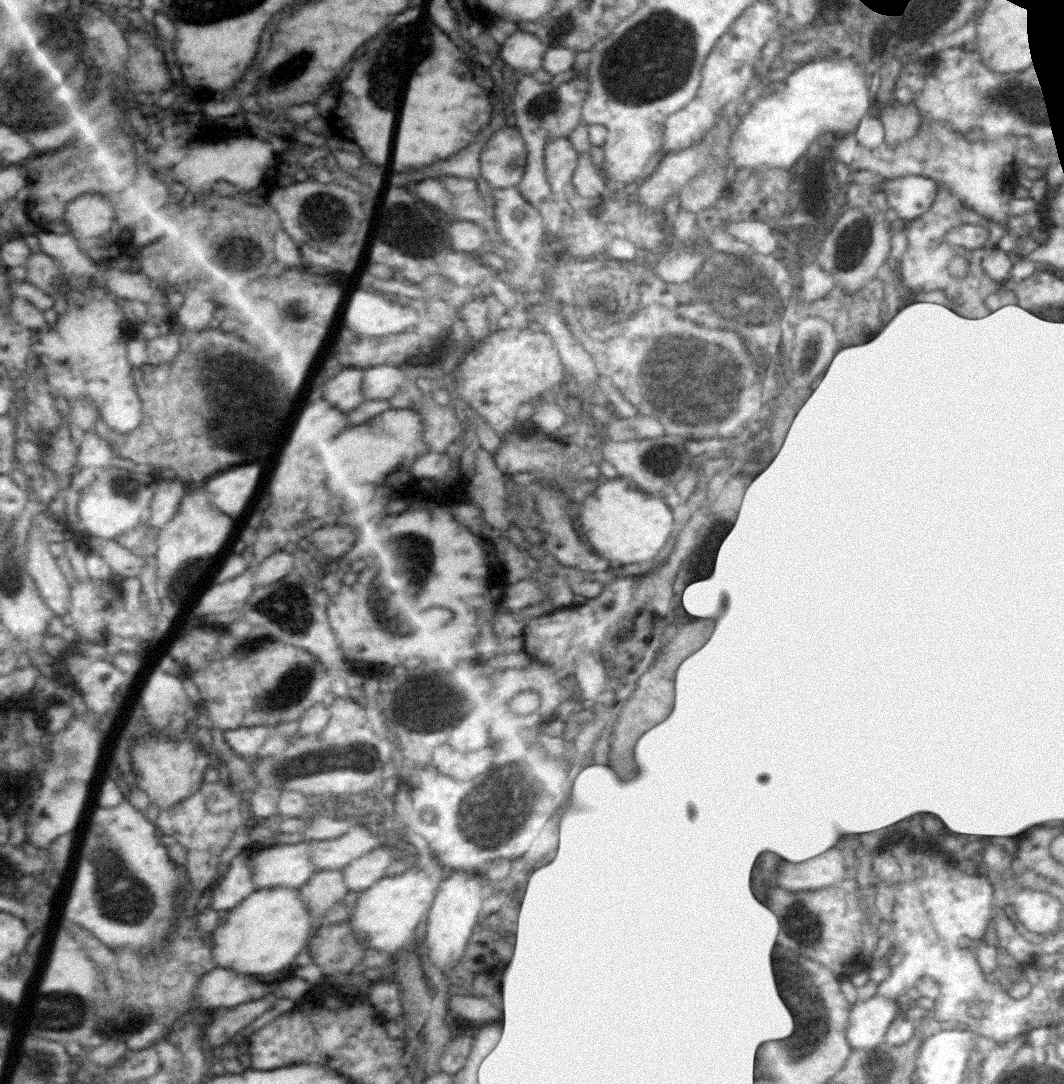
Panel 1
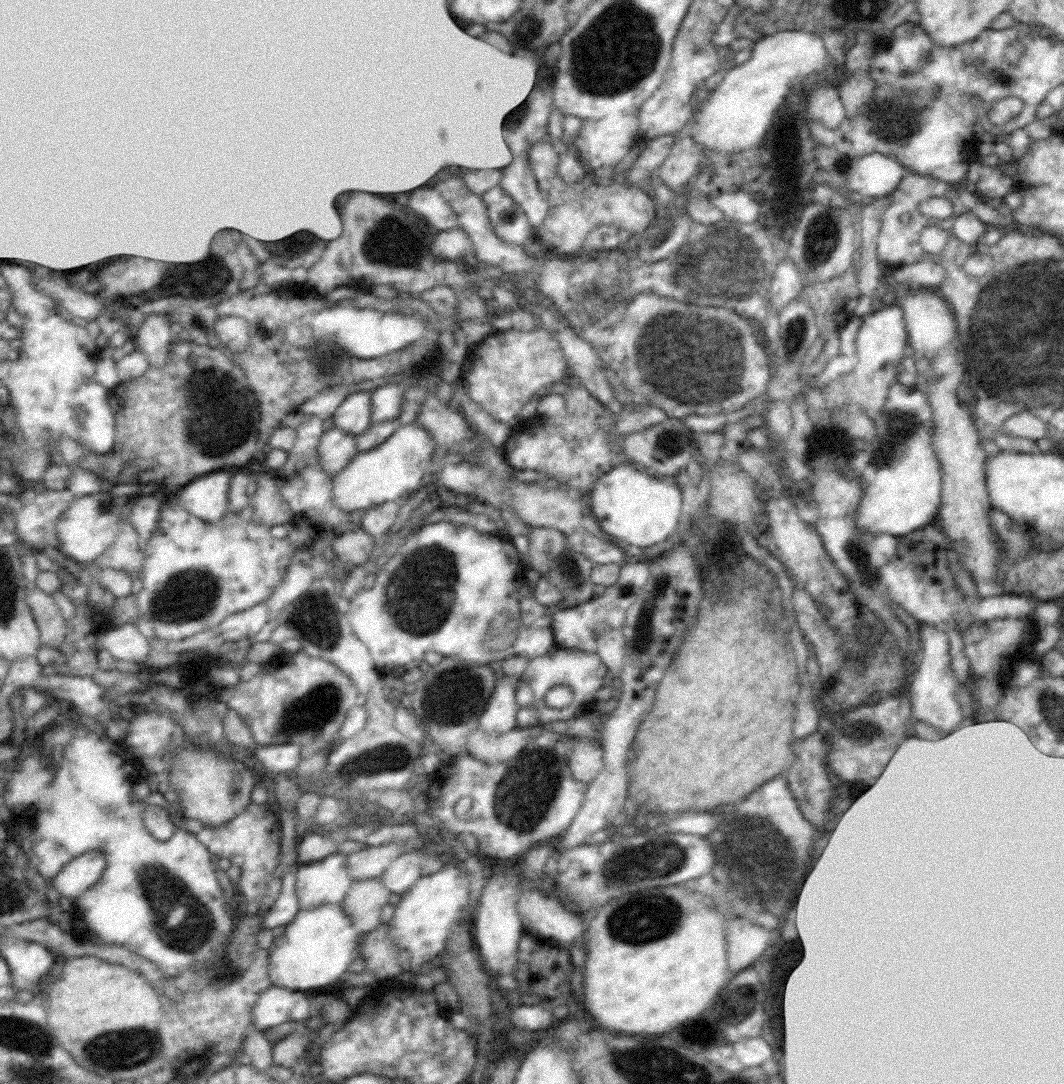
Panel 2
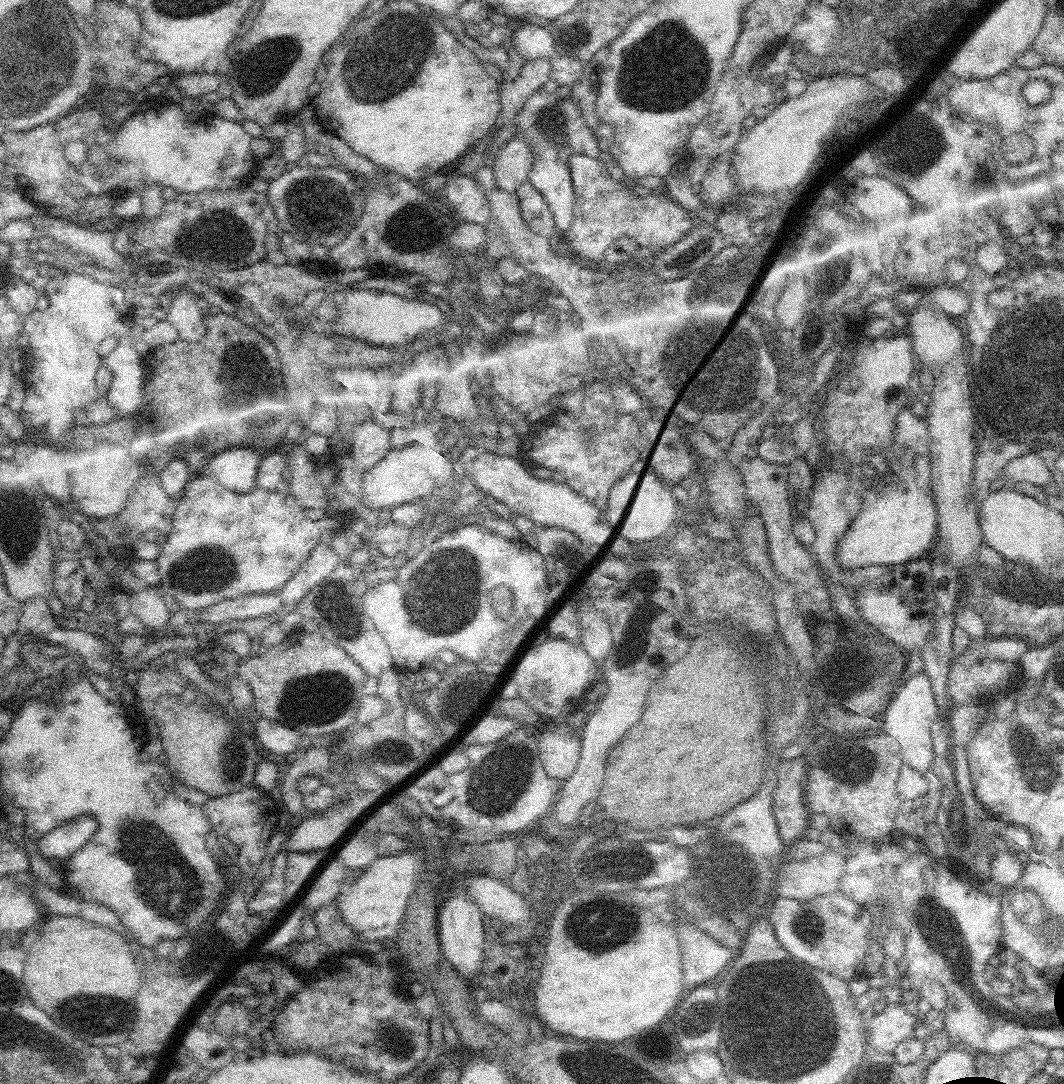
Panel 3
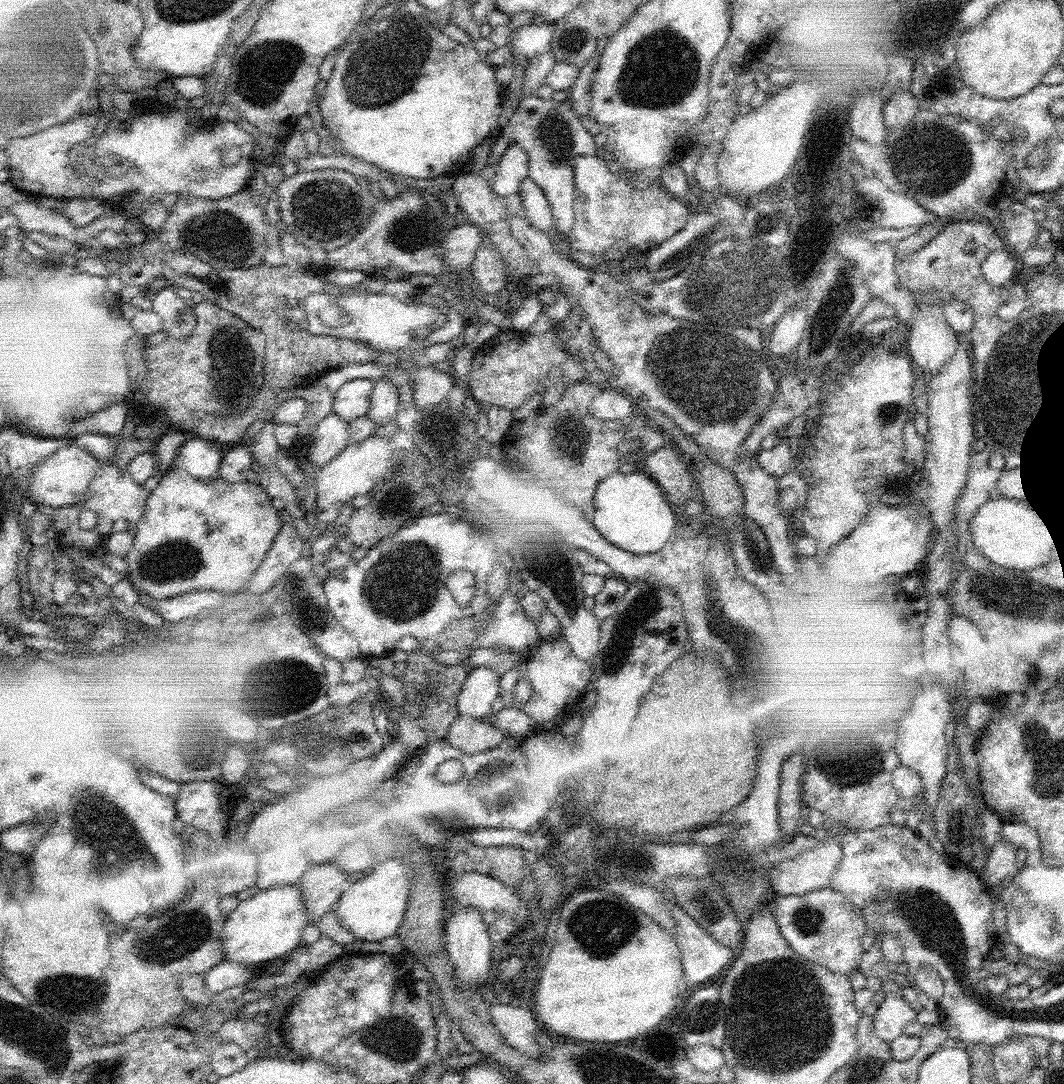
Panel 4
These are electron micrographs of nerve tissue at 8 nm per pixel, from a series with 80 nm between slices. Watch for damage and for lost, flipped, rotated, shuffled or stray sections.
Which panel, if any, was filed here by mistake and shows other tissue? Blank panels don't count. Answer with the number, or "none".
none

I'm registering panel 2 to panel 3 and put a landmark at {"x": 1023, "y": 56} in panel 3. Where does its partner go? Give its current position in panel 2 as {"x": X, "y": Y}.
{"x": 999, "y": 18}

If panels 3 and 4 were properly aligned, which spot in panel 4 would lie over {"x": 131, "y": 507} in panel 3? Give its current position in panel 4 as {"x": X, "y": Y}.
{"x": 99, "y": 500}

